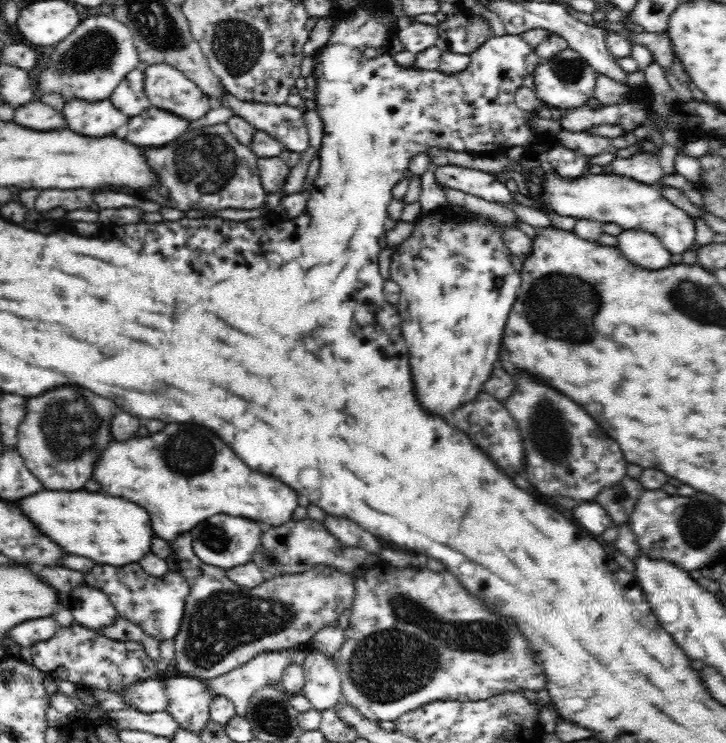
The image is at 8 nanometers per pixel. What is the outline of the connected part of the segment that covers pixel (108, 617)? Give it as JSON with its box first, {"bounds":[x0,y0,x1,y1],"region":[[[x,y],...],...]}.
{"bounds":[68,584,118,630],"region":[[[80,584],[78,588],[70,590],[68,600],[74,620],[92,630],[112,624],[114,618],[118,616],[118,610],[108,600],[108,596],[90,584]]]}

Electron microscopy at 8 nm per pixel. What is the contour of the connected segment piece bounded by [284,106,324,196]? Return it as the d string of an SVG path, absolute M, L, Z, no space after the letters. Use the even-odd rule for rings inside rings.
M306 108L304 110L304 120L308 124L308 132L310 132L310 148L302 154L300 158L300 164L296 164L284 184L284 194L296 194L298 190L304 188L304 176L306 176L306 170L308 170L308 162L312 160L312 154L318 154L320 150L320 144L322 144L322 138L324 138L324 124L320 120L320 114L316 108Z

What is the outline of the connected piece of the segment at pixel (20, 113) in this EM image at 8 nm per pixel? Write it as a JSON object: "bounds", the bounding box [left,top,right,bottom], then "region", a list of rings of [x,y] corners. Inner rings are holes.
{"bounds":[12,102,66,132],"region":[[[28,102],[24,106],[18,106],[12,114],[12,122],[38,132],[48,132],[66,126],[64,114],[60,116],[48,104],[40,104],[40,102]]]}

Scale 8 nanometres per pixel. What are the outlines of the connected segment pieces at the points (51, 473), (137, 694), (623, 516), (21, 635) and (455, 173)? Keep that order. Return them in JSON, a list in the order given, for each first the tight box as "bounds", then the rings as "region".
[{"bounds":[18,388,118,490],"region":[[[74,388],[76,400],[56,398],[52,392],[28,400],[28,414],[18,424],[18,454],[26,468],[36,474],[38,482],[46,490],[80,490],[90,480],[90,464],[96,458],[96,450],[102,448],[108,434],[108,418],[118,408],[112,400],[100,398],[84,388]]]},{"bounds":[120,680,170,714],"region":[[[162,680],[136,682],[136,684],[120,690],[120,694],[124,694],[128,704],[132,704],[136,710],[146,712],[146,714],[166,712],[168,704],[170,704],[166,684]]]},{"bounds":[596,478,642,526],"region":[[[624,478],[620,484],[602,490],[596,496],[596,502],[608,512],[614,526],[630,524],[630,516],[634,512],[634,504],[638,500],[638,494],[642,492],[638,482],[632,482],[630,478]]]},{"bounds":[8,616,60,646],"region":[[[44,616],[44,618],[34,618],[34,620],[24,620],[18,626],[14,626],[8,636],[12,640],[16,640],[22,646],[32,646],[36,642],[46,642],[50,640],[56,630],[60,628],[58,620],[52,616]]]},{"bounds":[434,166,510,204],"region":[[[438,166],[434,170],[434,176],[442,190],[460,190],[468,196],[476,196],[494,204],[510,200],[510,192],[506,190],[506,186],[482,170],[462,166]]]}]

